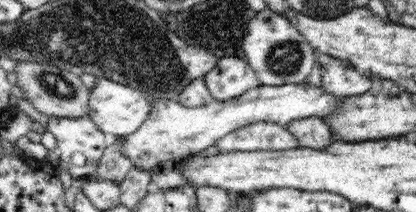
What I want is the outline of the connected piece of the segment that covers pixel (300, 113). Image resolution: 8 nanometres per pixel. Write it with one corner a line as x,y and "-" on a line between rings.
285,83
285,85
259,85
249,89
229,101
213,100
204,107
184,107
177,99
159,99
156,98
152,104
149,119
133,133
133,135
126,136
123,141
123,154
127,156
132,165
143,170
153,170
157,163
161,163
167,159
178,159
185,156
199,155
207,147
216,145
217,141
225,138
229,133
237,129
252,125
253,123
270,122
277,123
283,127
289,123
299,119
306,119
317,117
319,119
327,119
333,113
341,111
342,103
347,98
345,95
333,95
325,91
318,85
311,85
310,83

